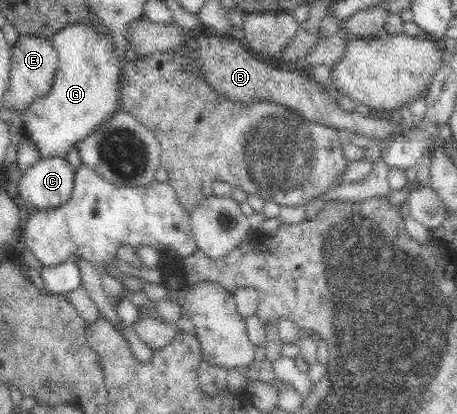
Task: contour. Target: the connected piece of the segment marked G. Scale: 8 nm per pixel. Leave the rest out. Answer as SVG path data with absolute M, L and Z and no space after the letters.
M92 22L88 25L74 23L66 25L52 37L52 43L56 48L58 56L58 67L54 81L50 84L50 91L40 99L34 100L26 109L19 113L23 135L30 140L40 158L54 156L66 156L72 145L90 137L100 125L108 121L117 111L120 110L118 91L118 74L120 65L114 54L115 44L108 41L106 36L97 34L94 31Z

